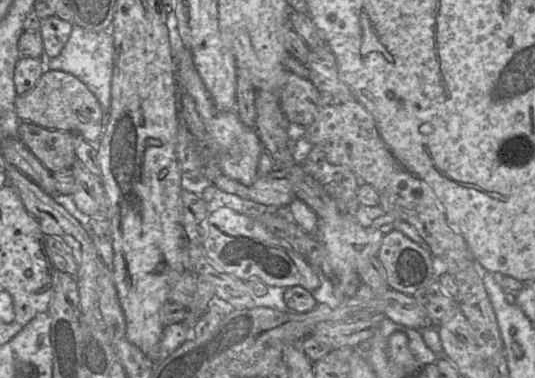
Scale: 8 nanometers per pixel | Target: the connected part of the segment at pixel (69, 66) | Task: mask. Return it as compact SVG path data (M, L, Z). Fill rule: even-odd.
M73 24L71 34L60 54L45 61L46 69L70 73L83 82L98 99L107 117L111 106L111 83L114 68L114 42L110 30L91 32L78 24Z

